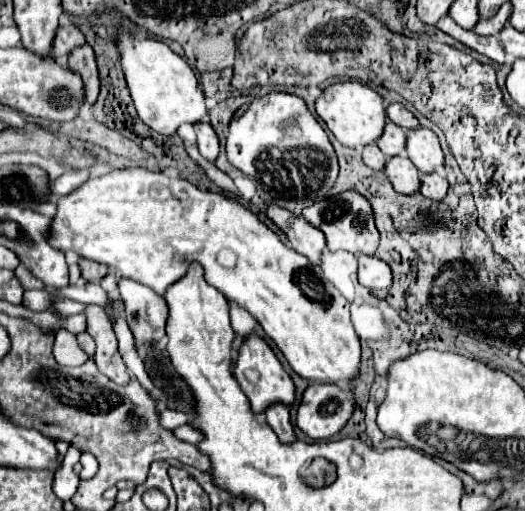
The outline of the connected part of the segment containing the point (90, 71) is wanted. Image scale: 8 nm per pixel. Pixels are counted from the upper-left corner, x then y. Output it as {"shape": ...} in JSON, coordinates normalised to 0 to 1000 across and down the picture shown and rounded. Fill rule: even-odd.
{"shape":[[[150,88],[131,104],[131,127],[135,135],[150,139],[162,162],[162,182],[166,182],[166,202],[181,202],[189,186],[189,139],[181,123],[181,104],[173,88]]]}

